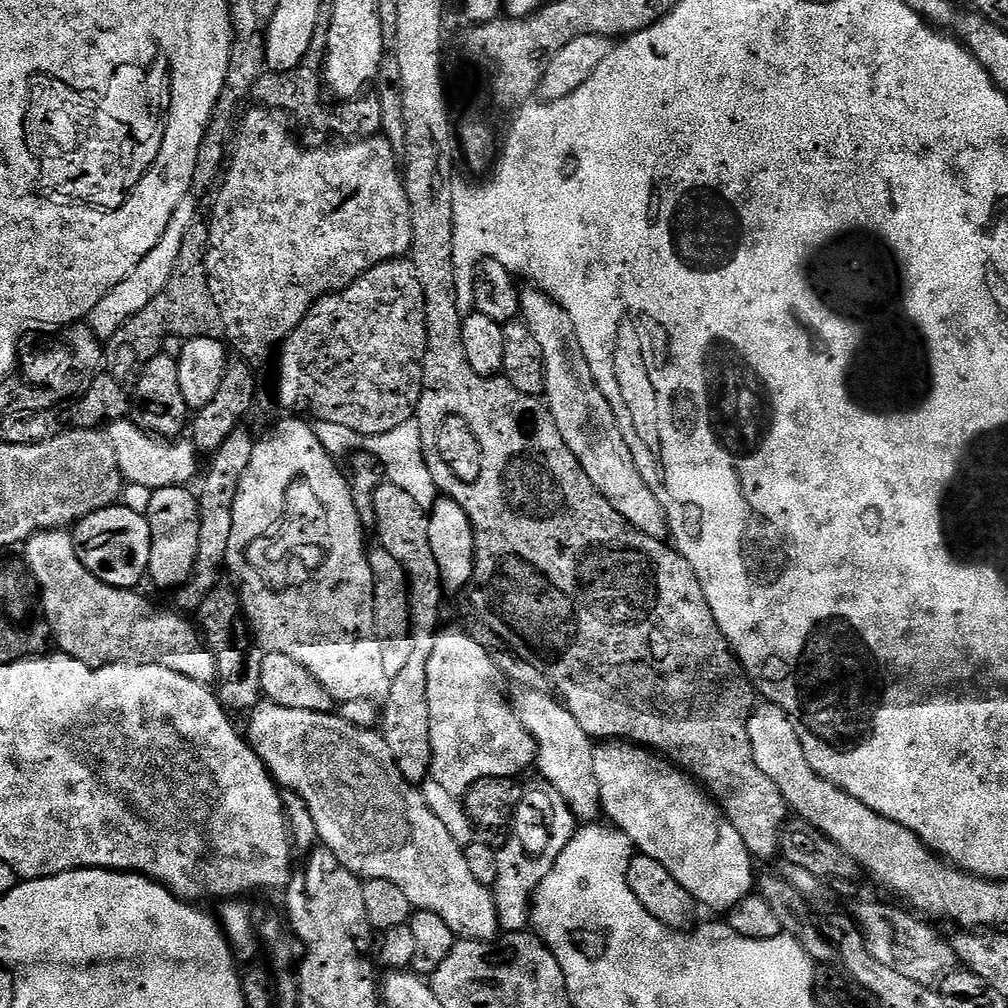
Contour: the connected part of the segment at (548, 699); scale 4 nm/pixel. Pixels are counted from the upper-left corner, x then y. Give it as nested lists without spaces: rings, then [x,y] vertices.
[[[517,691],[514,707],[516,716],[524,729],[536,739],[535,767],[545,776],[553,792],[571,809],[582,822],[592,822],[601,815],[600,786],[595,774],[594,754],[596,749],[592,737],[578,726],[578,718],[555,695],[543,692]]]

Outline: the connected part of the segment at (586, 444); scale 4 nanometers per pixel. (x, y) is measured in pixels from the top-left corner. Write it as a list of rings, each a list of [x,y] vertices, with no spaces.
[[[535,286],[525,287],[521,291],[520,310],[522,322],[530,334],[538,338],[538,346],[542,346],[543,399],[558,426],[558,434],[562,434],[562,442],[570,446],[570,454],[578,458],[582,470],[586,470],[586,478],[594,482],[602,498],[606,498],[606,502],[610,502],[610,506],[614,506],[614,510],[618,510],[618,514],[622,514],[630,526],[642,530],[642,534],[650,534],[650,538],[664,540],[669,535],[668,516],[642,478],[610,402],[606,402],[606,394],[602,394],[598,382],[594,382],[594,374],[590,374],[590,362],[586,362],[586,354],[582,354],[570,314],[566,314],[543,290]]]

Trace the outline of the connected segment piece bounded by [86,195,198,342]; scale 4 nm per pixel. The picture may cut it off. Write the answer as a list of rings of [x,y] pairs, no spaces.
[[[187,195],[182,198],[182,202],[178,202],[162,238],[158,238],[158,246],[154,246],[154,250],[150,250],[150,254],[146,254],[146,258],[142,258],[142,262],[138,262],[138,266],[134,266],[134,270],[130,270],[130,274],[126,274],[126,278],[122,278],[122,282],[114,286],[114,290],[107,292],[98,302],[98,306],[94,306],[94,310],[86,317],[88,327],[102,342],[111,341],[113,334],[127,320],[134,318],[134,314],[146,310],[146,306],[154,302],[154,298],[163,290],[166,282],[170,282],[170,274],[174,274],[174,266],[182,250],[182,238],[186,235],[186,229],[198,216],[196,204],[192,199],[191,195]]]

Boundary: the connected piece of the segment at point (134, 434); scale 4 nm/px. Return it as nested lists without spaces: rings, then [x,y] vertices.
[[[128,418],[113,420],[107,425],[106,435],[110,446],[114,448],[114,458],[118,458],[120,473],[129,484],[138,483],[139,486],[155,490],[170,486],[188,486],[193,483],[192,479],[197,479],[198,453],[191,439],[153,436],[150,432],[144,432]]]

